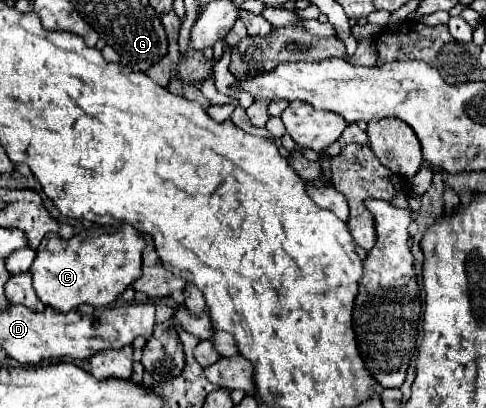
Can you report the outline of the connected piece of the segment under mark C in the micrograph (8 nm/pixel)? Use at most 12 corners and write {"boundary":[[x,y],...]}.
{"boundary":[[133,226],[49,234],[31,266],[57,312],[107,306],[141,276]]}

